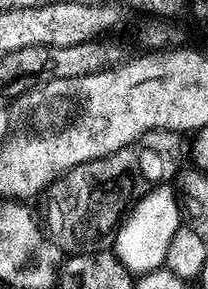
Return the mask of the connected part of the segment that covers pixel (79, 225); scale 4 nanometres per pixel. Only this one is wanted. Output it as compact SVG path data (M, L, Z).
M128 148L111 156L76 166L54 181L44 193L44 231L55 248L66 254L97 252L123 223L122 208L130 204L134 187L142 180L140 166L130 160Z

